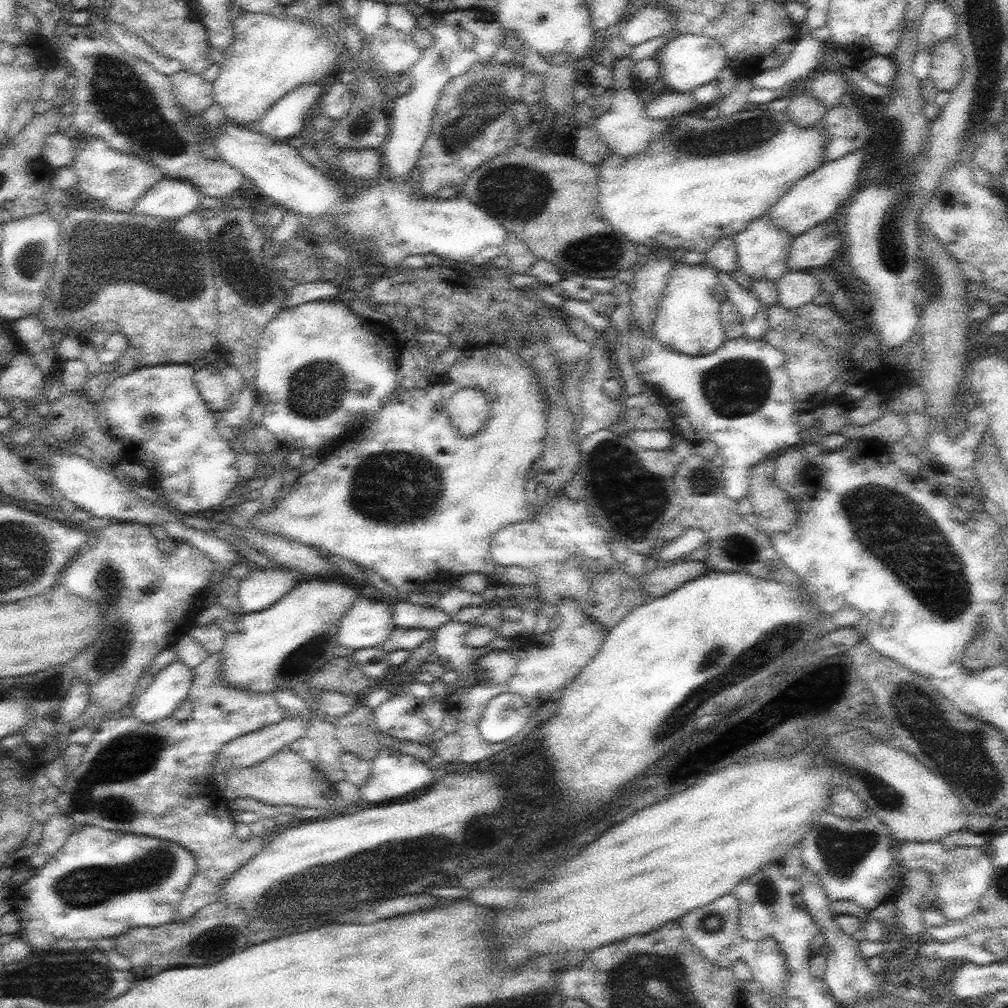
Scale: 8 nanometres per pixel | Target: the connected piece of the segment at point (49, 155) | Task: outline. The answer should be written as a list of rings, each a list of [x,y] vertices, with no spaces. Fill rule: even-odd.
[[[58,130],[46,137],[45,145],[41,150],[42,158],[54,169],[71,165],[80,145],[81,139],[72,141],[65,132]]]

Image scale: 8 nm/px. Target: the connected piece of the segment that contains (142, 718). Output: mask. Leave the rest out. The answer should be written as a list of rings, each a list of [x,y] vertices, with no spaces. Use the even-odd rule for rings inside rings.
[[[176,660],[161,670],[154,676],[152,684],[138,698],[134,710],[129,711],[132,716],[138,718],[140,722],[160,722],[164,718],[174,716],[174,712],[178,710],[180,704],[190,697],[192,687],[193,672],[183,660]]]

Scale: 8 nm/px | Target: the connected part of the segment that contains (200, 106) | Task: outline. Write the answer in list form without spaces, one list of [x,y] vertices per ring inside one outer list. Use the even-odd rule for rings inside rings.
[[[183,69],[169,77],[176,100],[188,114],[199,115],[215,104],[213,82],[206,81],[203,74],[192,74]]]

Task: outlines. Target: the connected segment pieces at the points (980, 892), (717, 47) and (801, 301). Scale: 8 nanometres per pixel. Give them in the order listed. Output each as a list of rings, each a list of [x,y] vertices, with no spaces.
[[[942,841],[903,843],[899,846],[897,857],[907,871],[925,870],[931,874],[939,892],[938,907],[951,923],[961,921],[979,907],[994,870],[988,848],[960,846],[951,850],[944,848]]]
[[[682,34],[668,42],[657,54],[663,66],[662,74],[666,84],[680,92],[692,92],[716,77],[727,67],[724,49],[718,40],[705,34]]]
[[[809,271],[786,272],[776,284],[779,301],[790,310],[812,302],[814,296],[822,291],[820,280]]]

